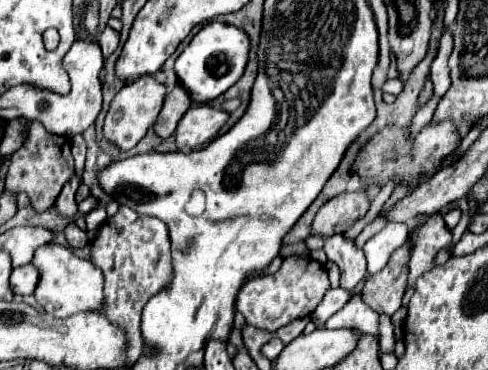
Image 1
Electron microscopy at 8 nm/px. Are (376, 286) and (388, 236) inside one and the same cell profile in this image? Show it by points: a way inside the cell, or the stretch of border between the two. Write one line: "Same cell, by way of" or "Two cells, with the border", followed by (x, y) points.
Two cells, with the border (371, 275), (385, 268), (386, 264), (389, 264), (390, 258), (393, 257), (394, 252), (408, 246)

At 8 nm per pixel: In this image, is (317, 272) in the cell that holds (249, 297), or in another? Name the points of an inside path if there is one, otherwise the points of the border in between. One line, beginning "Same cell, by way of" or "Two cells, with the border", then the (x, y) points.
Same cell, by way of (254, 298)

